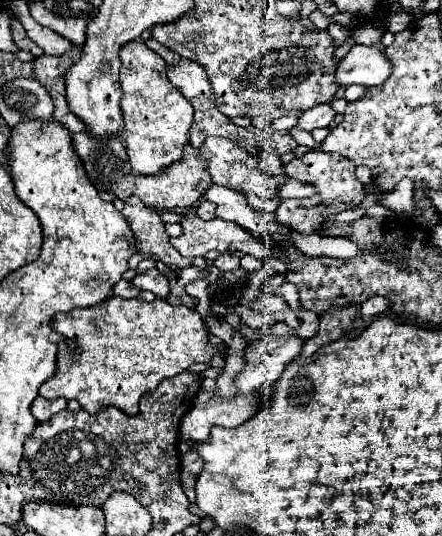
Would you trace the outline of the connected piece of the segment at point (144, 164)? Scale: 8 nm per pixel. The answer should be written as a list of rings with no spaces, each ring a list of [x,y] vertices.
[[[131,41],[119,51],[121,57],[121,109],[125,127],[119,133],[125,143],[131,173],[133,175],[155,175],[171,163],[179,161],[183,147],[189,141],[189,129],[193,123],[193,105],[177,91],[167,79],[167,63],[151,51],[143,41]]]

